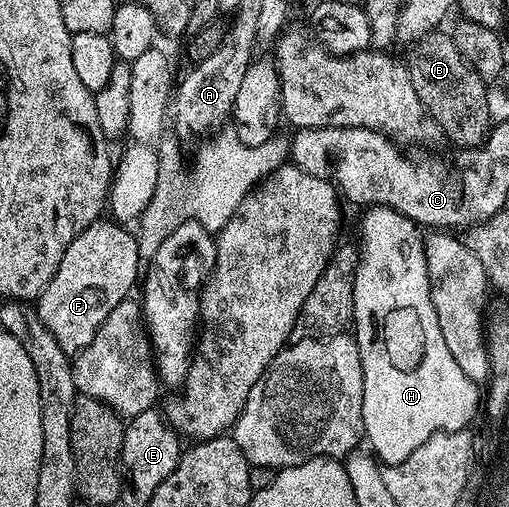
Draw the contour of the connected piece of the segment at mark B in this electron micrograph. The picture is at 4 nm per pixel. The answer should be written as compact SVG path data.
M434 30L426 33L411 46L406 66L412 75L412 87L416 87L416 95L420 95L420 103L432 115L439 130L446 133L460 149L478 148L489 137L492 118L488 111L487 84L482 76L466 62L451 34Z

